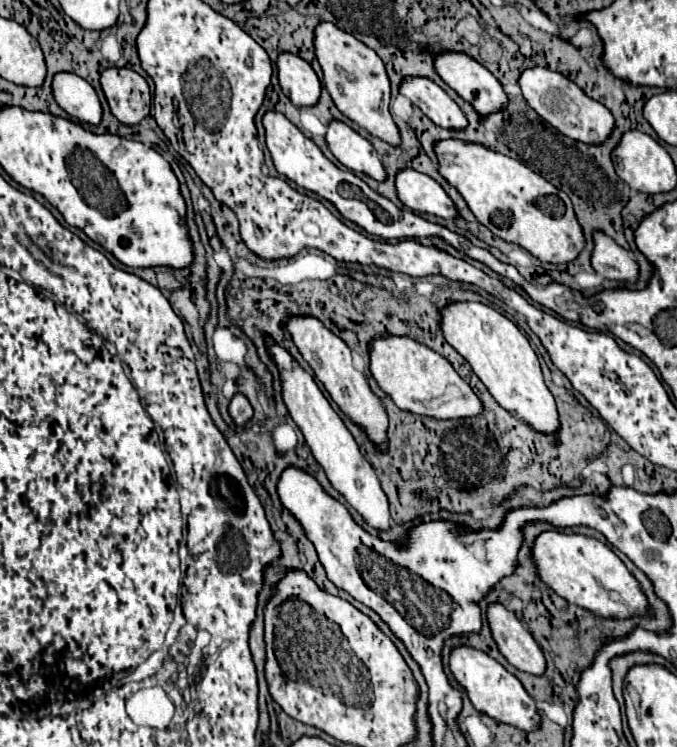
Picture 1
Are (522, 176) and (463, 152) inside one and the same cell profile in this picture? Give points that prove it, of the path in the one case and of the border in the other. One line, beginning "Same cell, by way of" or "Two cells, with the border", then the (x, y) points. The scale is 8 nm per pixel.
Same cell, by way of (491, 183)

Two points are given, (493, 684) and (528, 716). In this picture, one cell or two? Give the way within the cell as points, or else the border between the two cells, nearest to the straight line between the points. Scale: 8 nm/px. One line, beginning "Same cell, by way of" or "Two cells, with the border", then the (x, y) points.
Same cell, by way of (506, 706)

